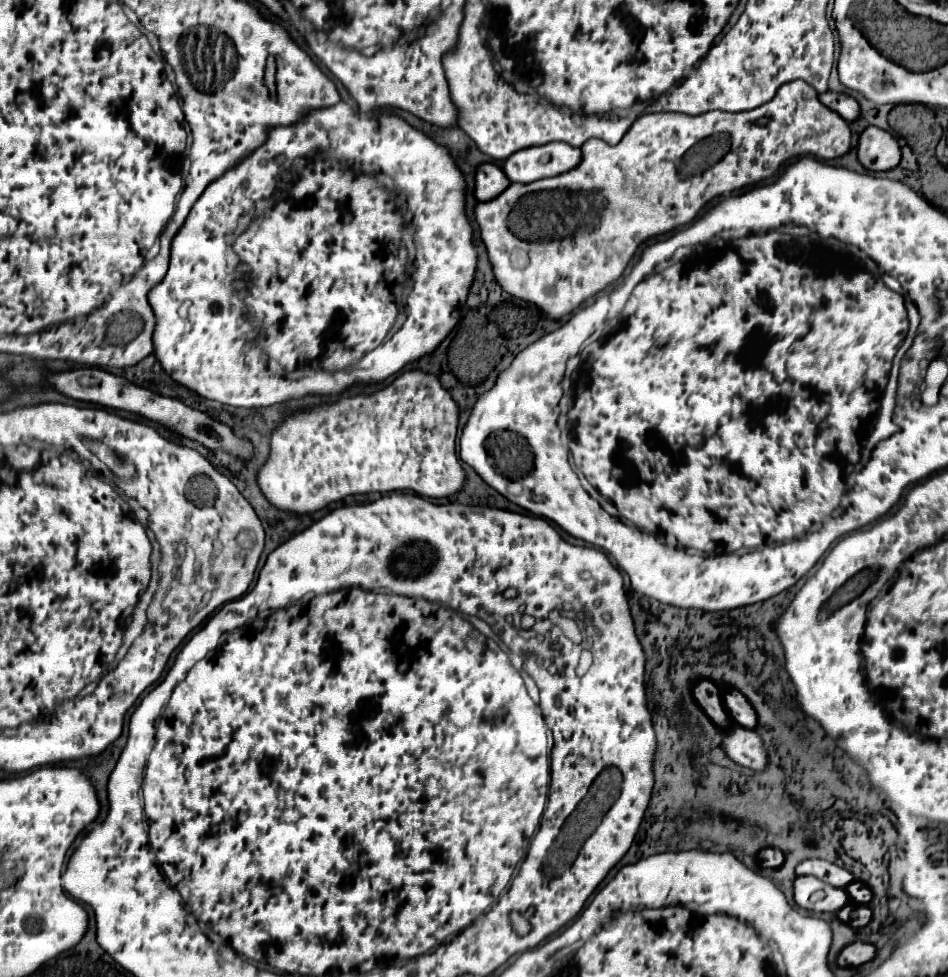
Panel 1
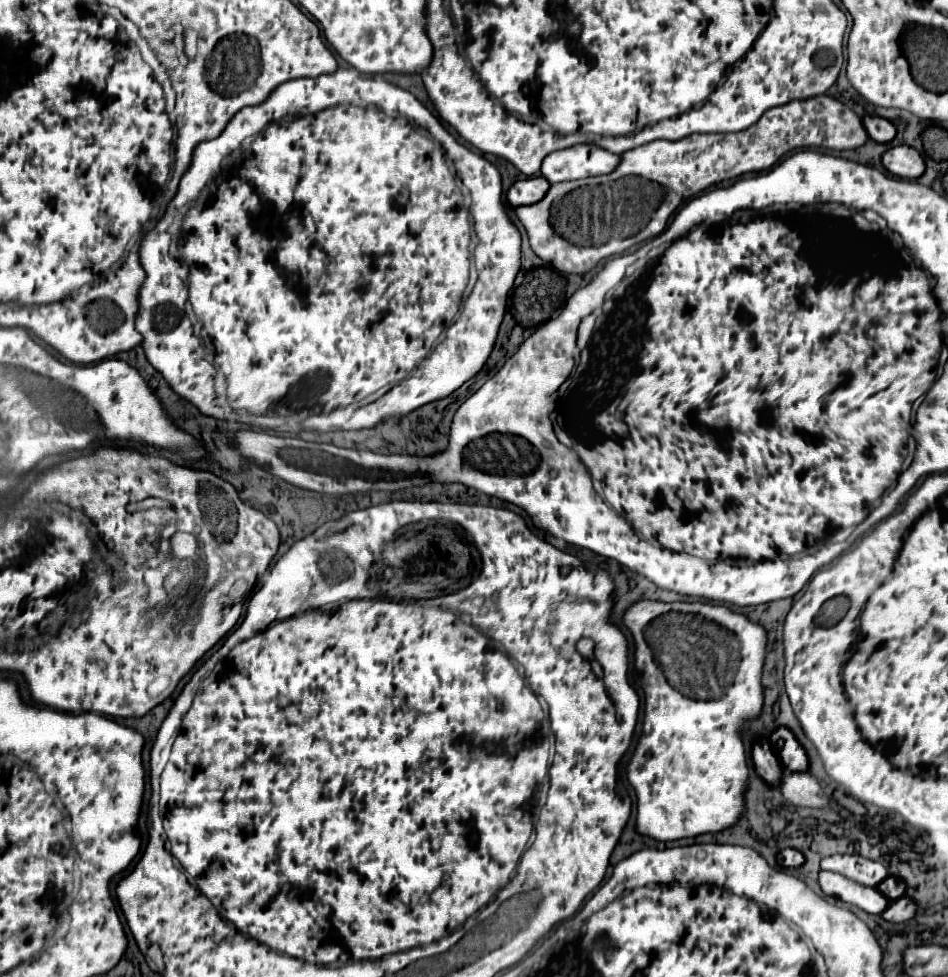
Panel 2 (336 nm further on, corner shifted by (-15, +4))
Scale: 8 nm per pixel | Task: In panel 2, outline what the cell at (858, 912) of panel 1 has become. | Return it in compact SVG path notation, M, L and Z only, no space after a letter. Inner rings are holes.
M901 896L899 900L891 902L885 910L883 910L883 920L887 922L907 922L911 916L915 914L915 904L911 898Z

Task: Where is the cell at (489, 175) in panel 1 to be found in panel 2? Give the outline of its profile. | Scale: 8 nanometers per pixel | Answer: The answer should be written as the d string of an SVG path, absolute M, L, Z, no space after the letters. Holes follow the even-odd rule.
M543 176L537 178L527 178L527 180L519 180L515 182L509 192L507 192L507 202L511 206L525 206L525 204L533 204L539 202L547 190L549 190L549 182L543 180Z

